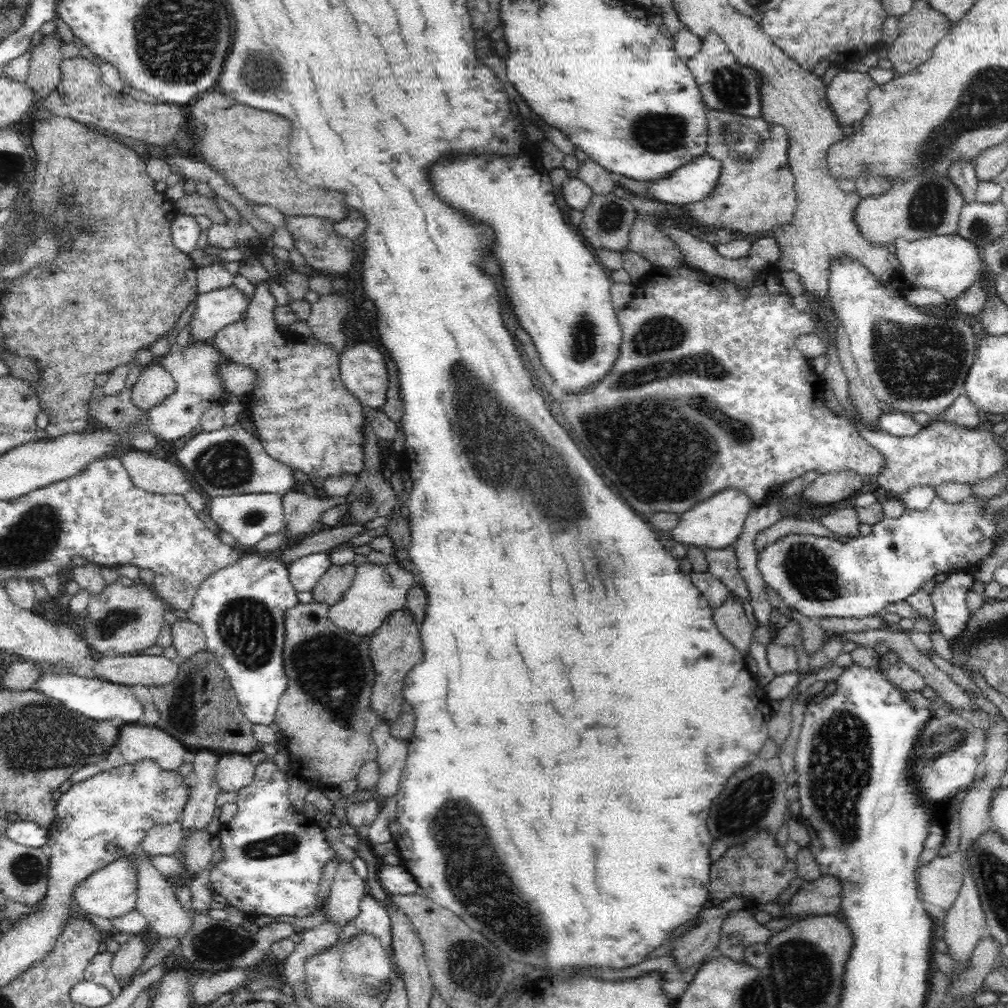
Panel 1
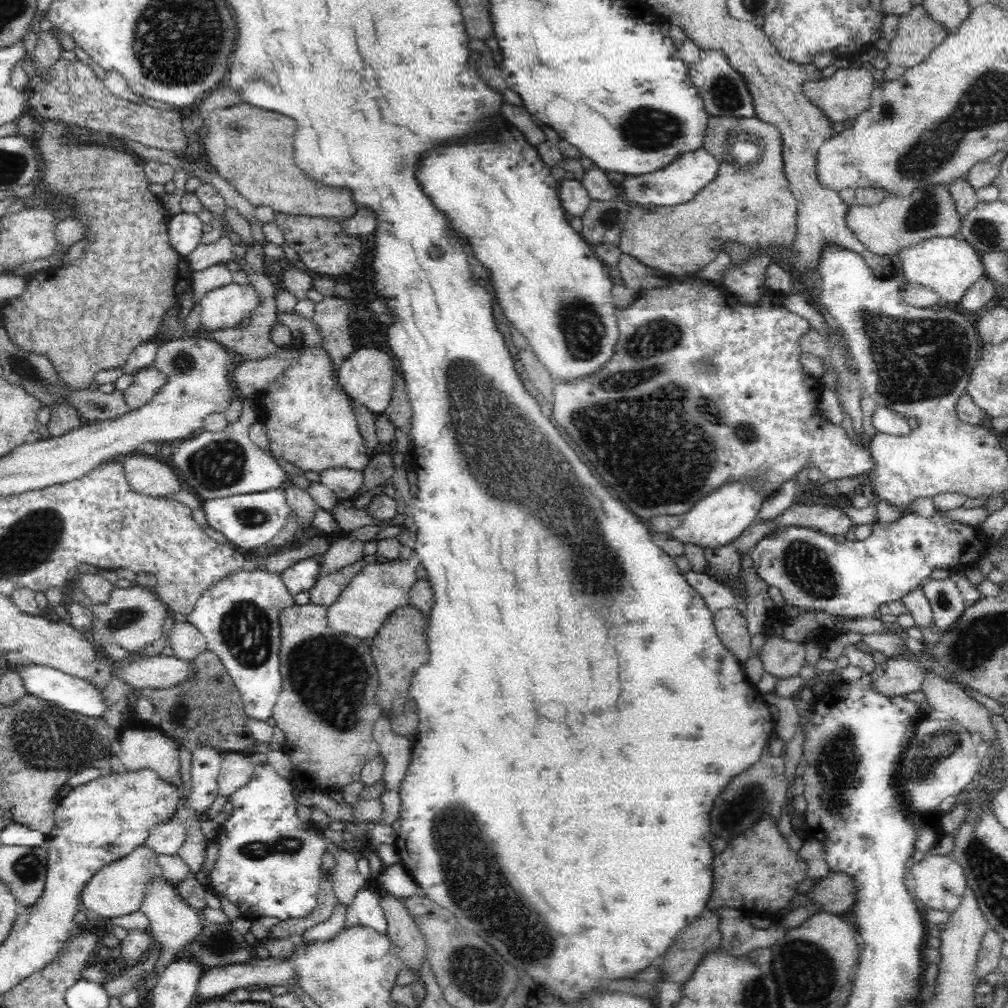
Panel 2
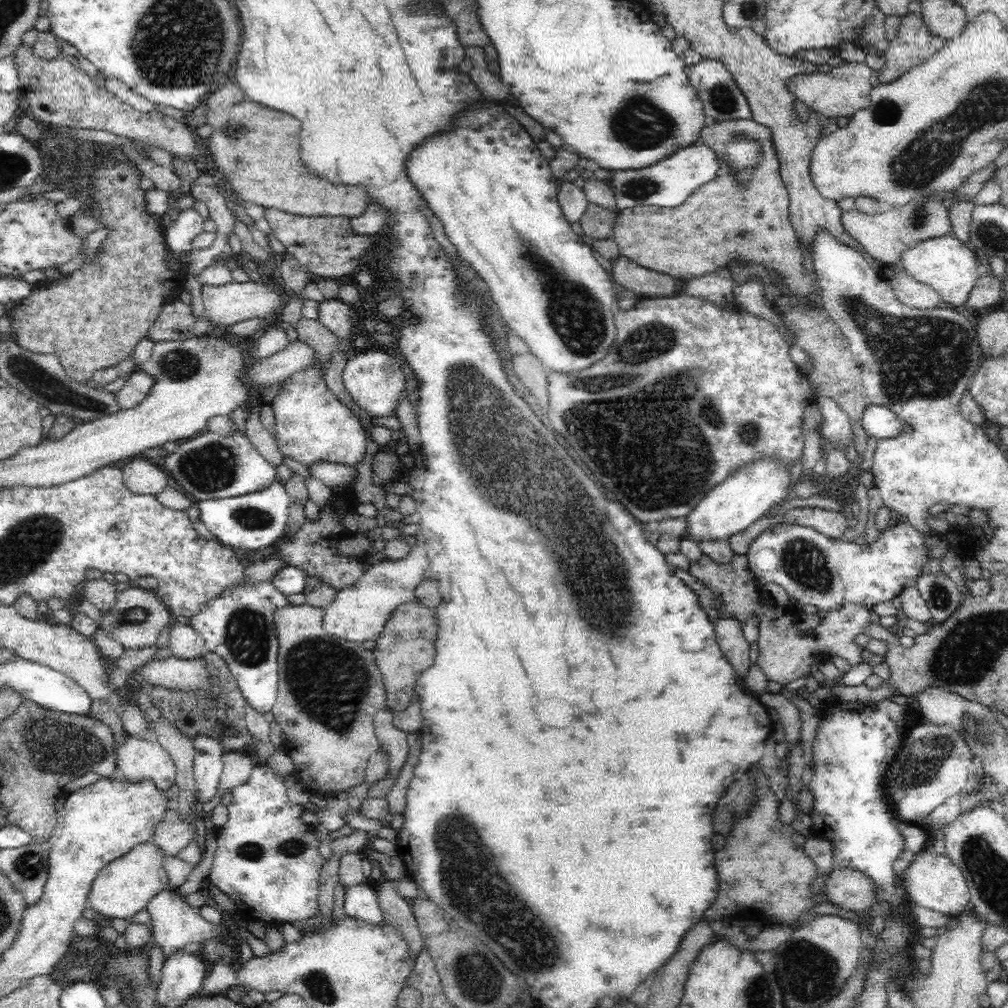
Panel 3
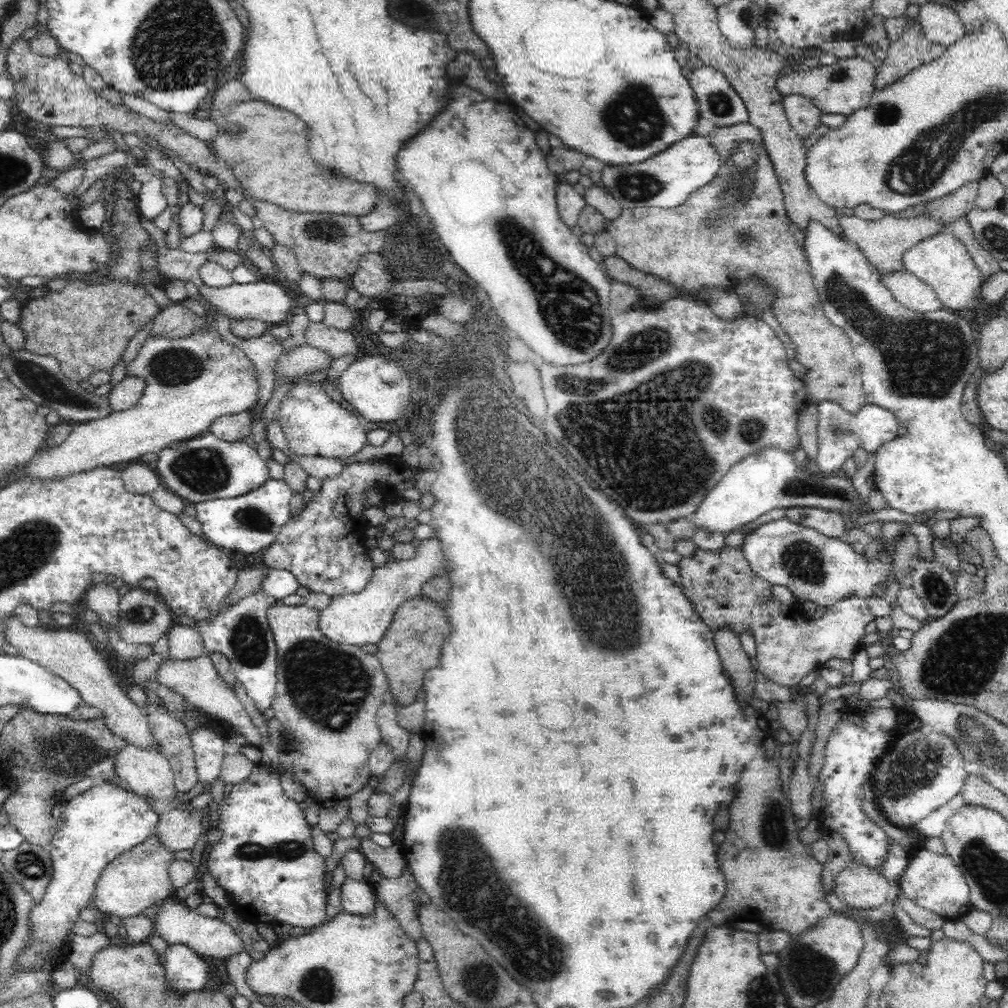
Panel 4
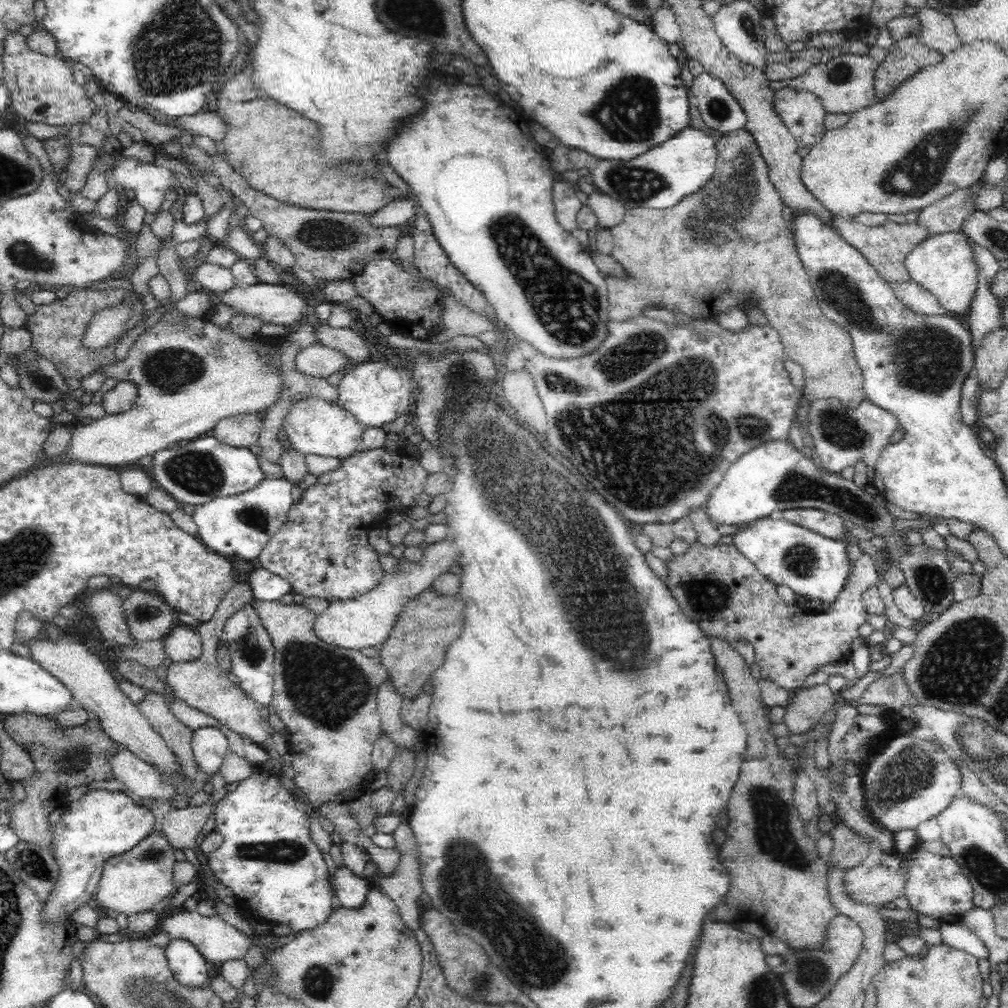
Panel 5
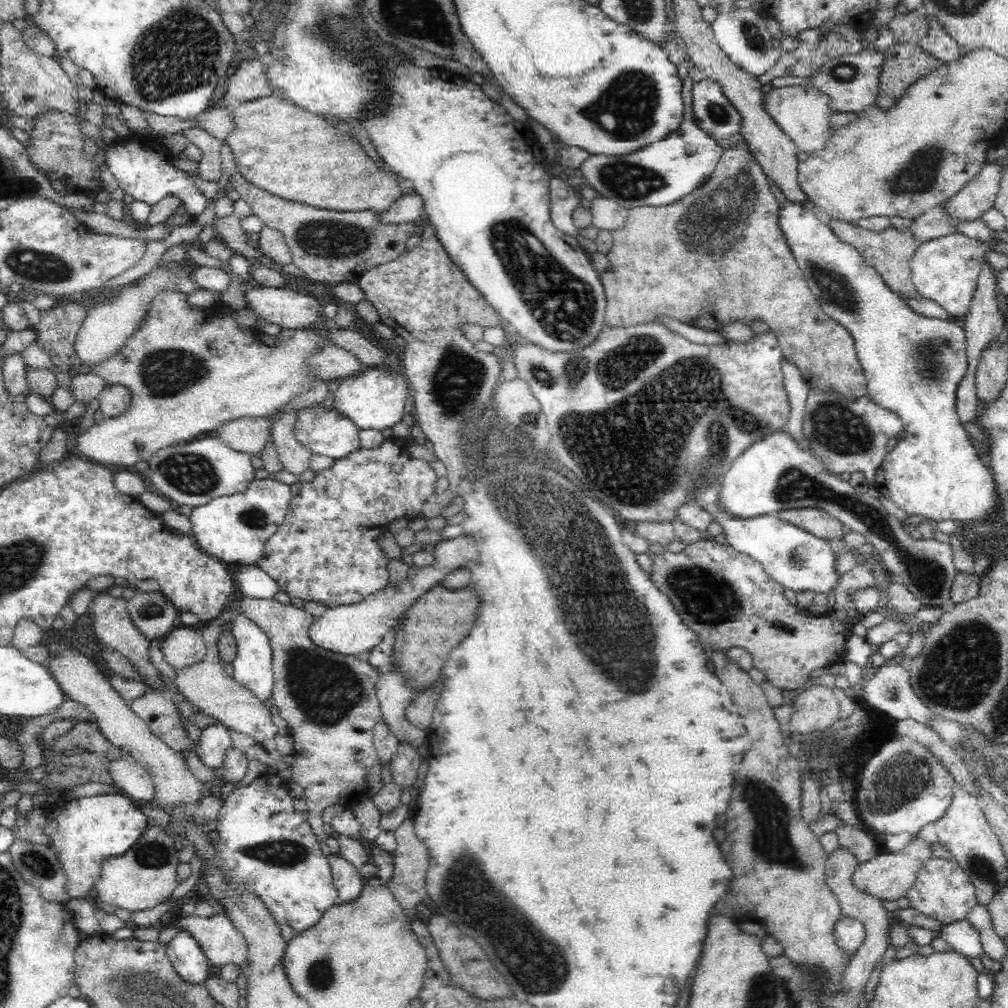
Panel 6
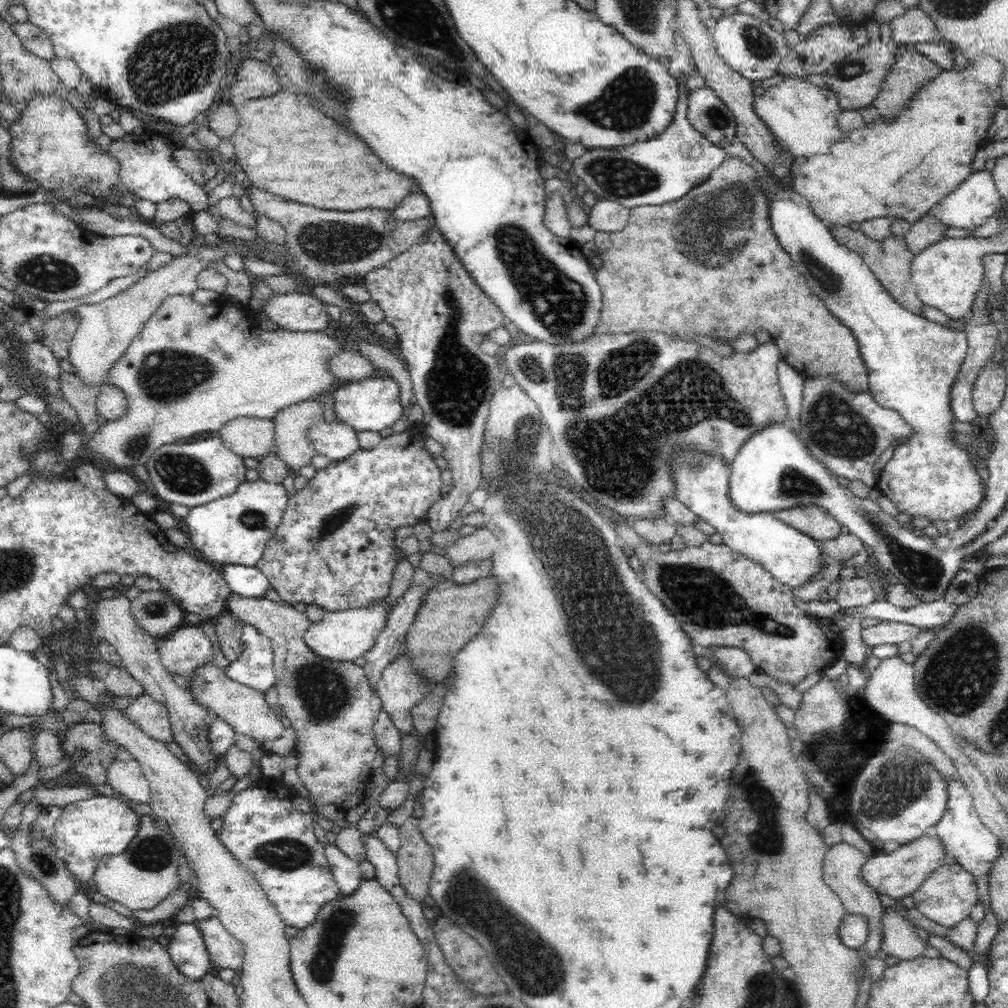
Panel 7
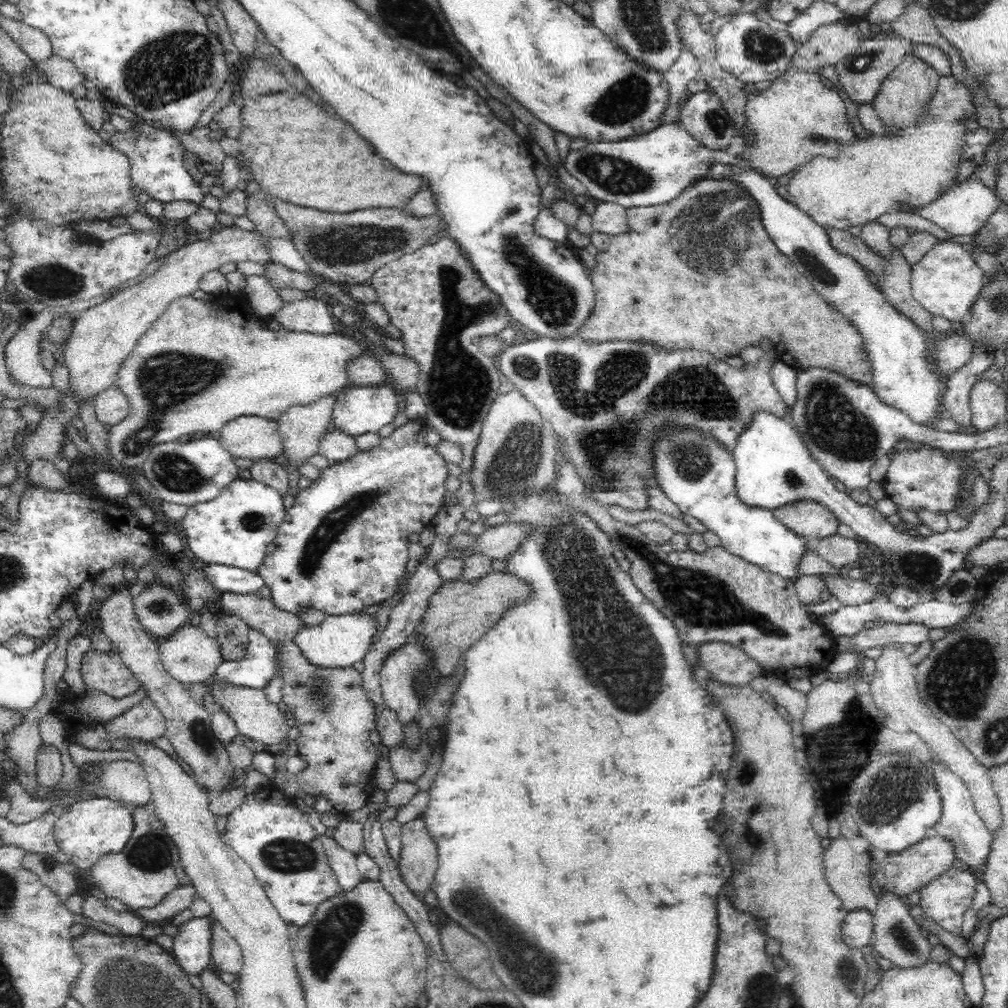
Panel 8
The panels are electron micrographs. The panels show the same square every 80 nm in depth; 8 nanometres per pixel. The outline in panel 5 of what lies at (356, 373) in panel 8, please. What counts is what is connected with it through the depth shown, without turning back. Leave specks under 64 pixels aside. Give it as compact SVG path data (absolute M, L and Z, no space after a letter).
M323 344L301 349L296 355L295 363L298 372L325 379L338 371L346 374L346 370L356 364L343 352L338 352L335 348L328 348Z

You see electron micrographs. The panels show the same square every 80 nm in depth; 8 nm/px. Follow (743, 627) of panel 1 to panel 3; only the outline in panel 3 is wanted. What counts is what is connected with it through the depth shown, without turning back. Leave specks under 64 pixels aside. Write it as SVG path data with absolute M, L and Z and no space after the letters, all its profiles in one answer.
M720 615L713 623L715 638L724 658L729 661L740 680L744 680L752 666L749 659L749 643L742 634L742 624L732 615Z

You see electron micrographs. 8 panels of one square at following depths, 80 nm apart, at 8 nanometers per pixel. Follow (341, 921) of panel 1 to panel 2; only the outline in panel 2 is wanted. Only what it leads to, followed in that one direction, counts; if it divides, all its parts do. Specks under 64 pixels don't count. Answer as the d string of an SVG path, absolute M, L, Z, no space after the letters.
M338 849L335 856L334 868L334 894L336 901L342 902L344 906L352 904L352 898L358 890L366 888L366 880L358 871L358 857L355 852L349 853Z

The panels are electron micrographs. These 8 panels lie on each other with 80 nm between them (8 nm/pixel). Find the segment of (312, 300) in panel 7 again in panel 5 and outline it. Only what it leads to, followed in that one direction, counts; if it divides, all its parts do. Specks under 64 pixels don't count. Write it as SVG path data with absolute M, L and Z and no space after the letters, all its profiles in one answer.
M256 283L246 288L232 287L230 290L218 293L215 296L219 303L227 305L231 312L241 312L259 318L263 323L282 324L287 328L294 328L298 323L306 320L309 312L315 308L313 302L306 300L305 297L291 291L284 284L264 284Z

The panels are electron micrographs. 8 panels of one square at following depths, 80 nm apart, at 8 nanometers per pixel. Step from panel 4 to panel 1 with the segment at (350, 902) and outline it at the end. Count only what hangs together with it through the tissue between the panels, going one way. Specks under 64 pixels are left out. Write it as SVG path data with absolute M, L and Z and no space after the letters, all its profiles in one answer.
M367 892L360 898L360 912L348 924L340 930L340 941L345 944L350 938L357 934L370 933L382 943L386 949L387 956L392 957L390 938L390 917L383 907L383 903Z

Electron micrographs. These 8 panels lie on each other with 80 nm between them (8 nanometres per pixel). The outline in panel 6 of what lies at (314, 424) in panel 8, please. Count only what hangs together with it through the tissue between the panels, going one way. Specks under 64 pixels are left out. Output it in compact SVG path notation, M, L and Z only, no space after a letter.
M294 408L290 412L278 411L270 417L270 438L278 451L283 467L292 474L299 475L309 467L310 457L313 455L310 449L301 446L295 438L293 426L297 421L299 409Z

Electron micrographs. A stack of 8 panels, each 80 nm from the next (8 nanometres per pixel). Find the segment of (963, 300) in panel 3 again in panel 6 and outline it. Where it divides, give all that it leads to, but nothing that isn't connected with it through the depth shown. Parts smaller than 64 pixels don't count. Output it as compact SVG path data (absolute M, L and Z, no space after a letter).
M958 233L923 242L909 264L917 294L942 306L950 317L964 316L969 311L977 287L984 255L990 250L989 244Z

